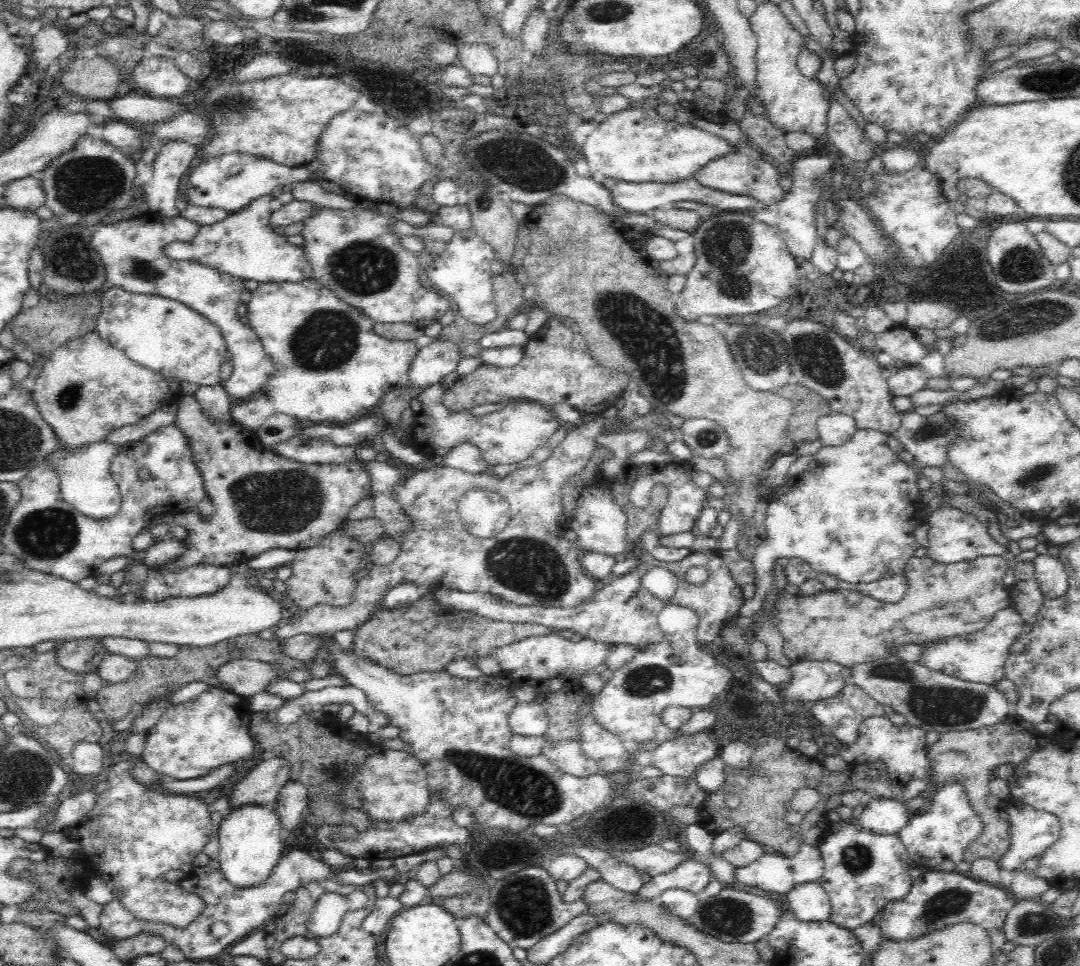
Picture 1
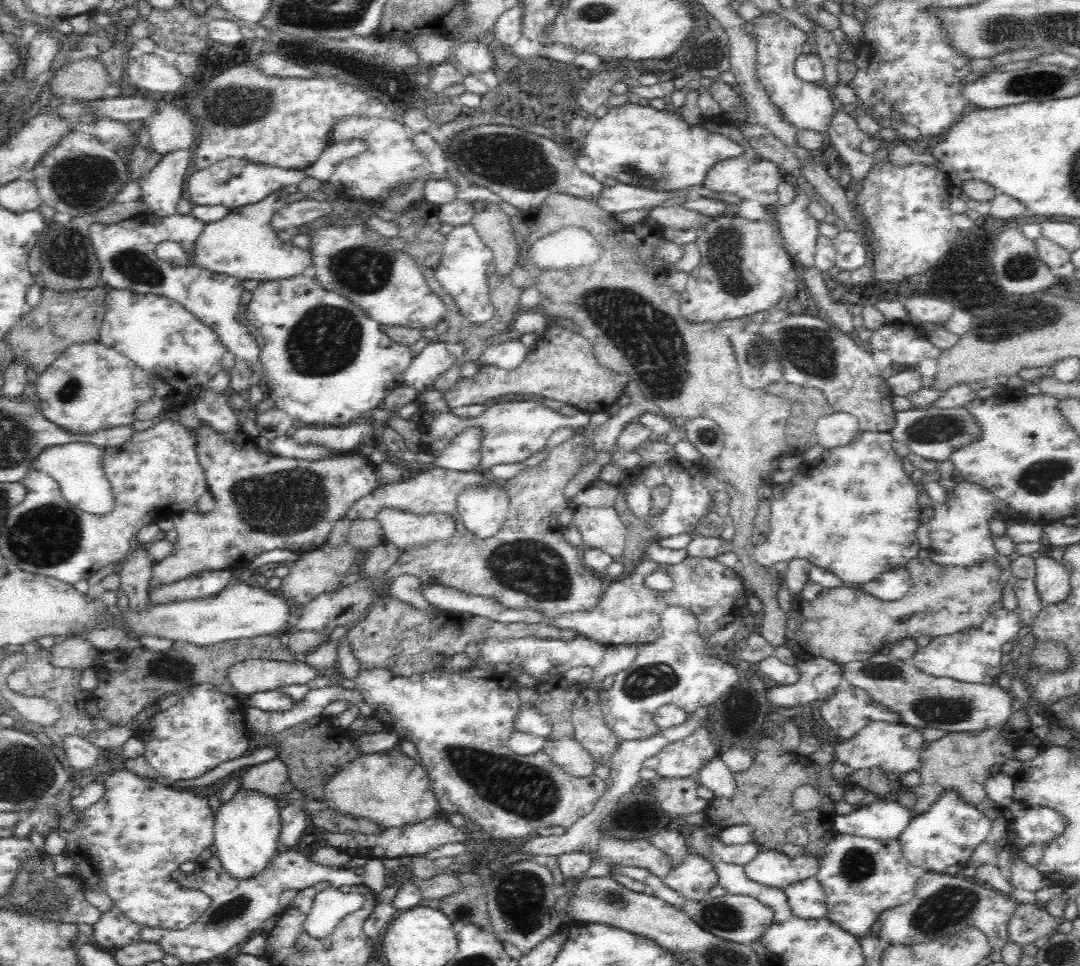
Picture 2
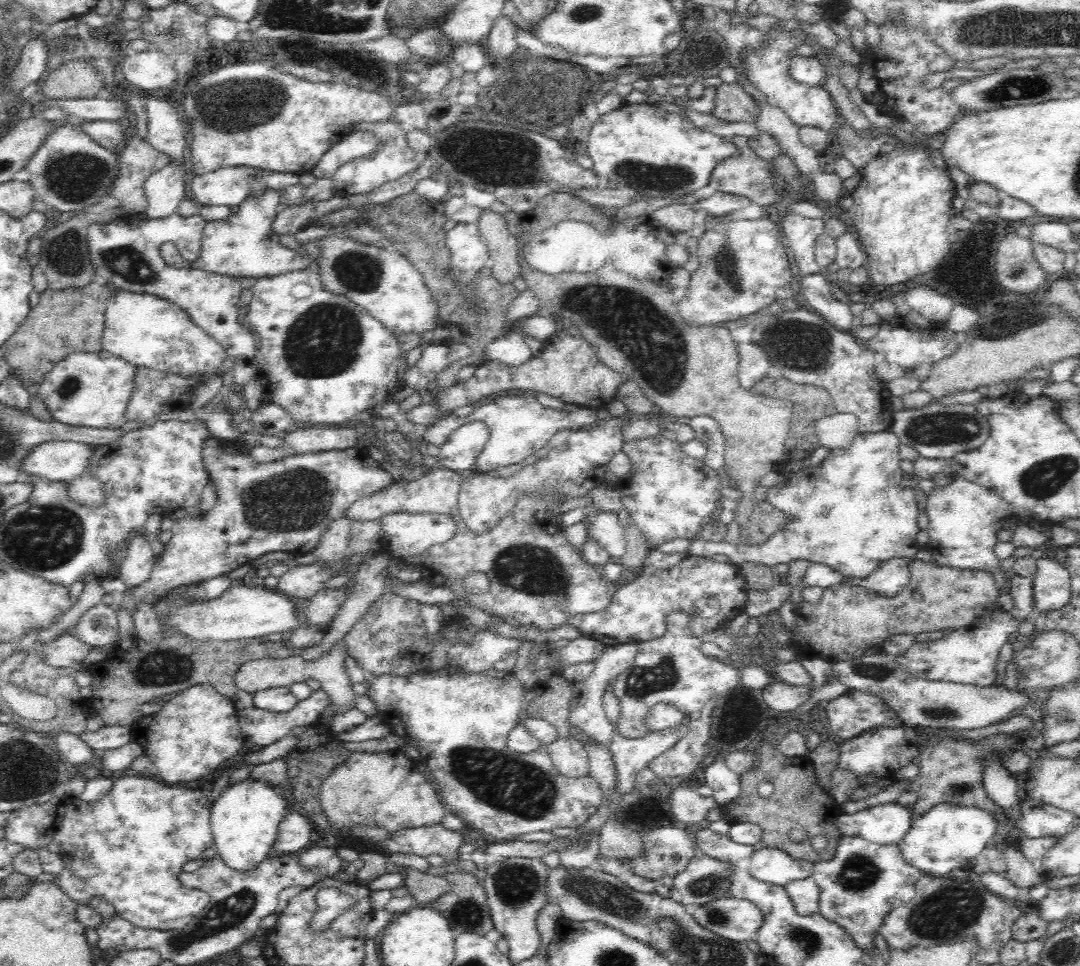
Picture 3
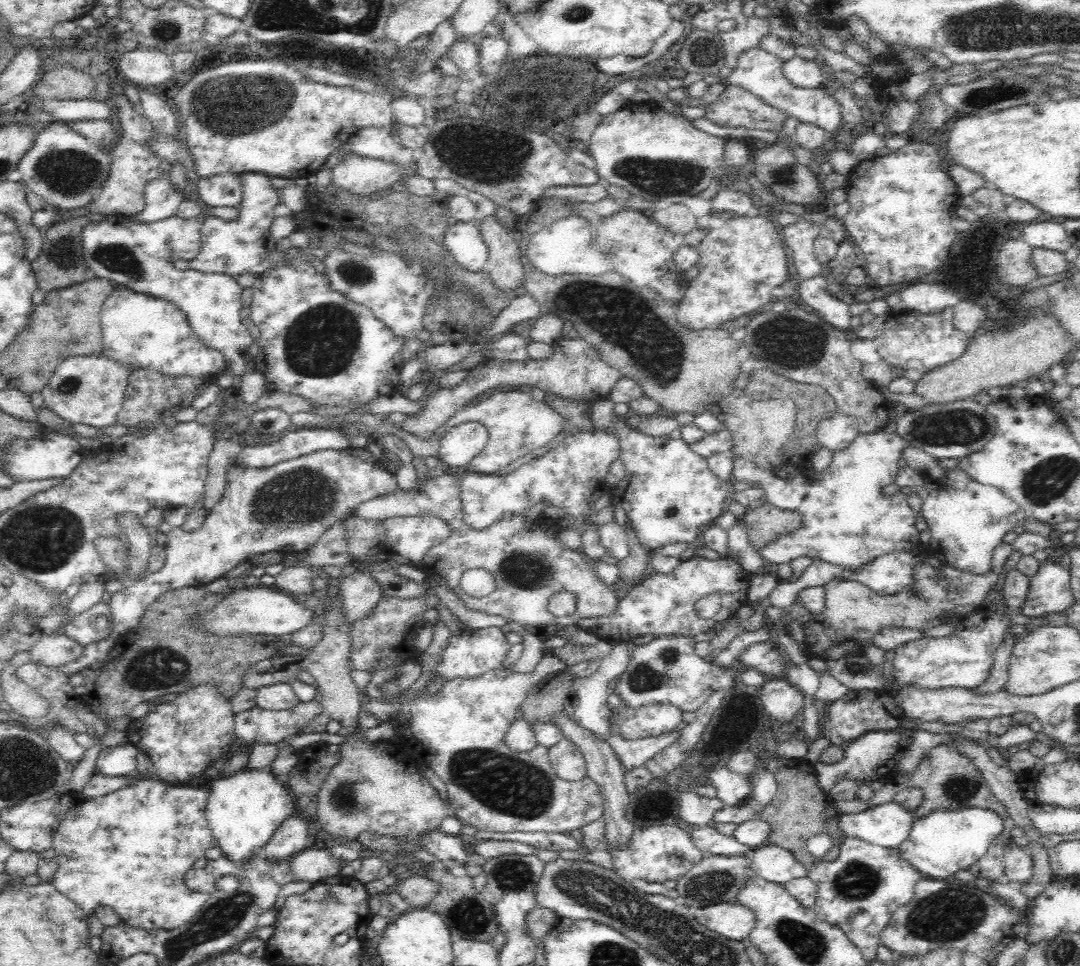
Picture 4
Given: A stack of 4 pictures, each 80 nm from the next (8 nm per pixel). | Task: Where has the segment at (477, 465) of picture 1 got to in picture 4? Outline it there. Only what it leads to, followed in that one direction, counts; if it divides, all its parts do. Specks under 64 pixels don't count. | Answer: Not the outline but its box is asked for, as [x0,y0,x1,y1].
[439,422,488,473]

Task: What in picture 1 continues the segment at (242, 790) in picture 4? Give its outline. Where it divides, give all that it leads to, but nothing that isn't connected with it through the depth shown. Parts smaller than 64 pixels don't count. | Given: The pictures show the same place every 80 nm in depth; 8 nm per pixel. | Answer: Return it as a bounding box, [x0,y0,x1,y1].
[217,804,286,889]

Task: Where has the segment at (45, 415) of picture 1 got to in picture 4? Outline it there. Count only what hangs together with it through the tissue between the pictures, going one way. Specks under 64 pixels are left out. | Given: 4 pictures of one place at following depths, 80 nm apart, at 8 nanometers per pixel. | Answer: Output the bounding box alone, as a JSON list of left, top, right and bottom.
[41,355,129,428]

